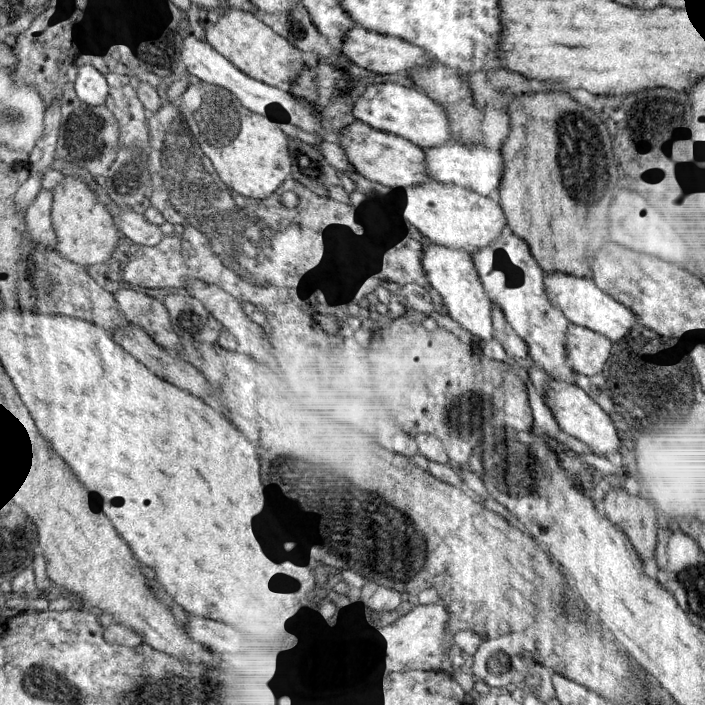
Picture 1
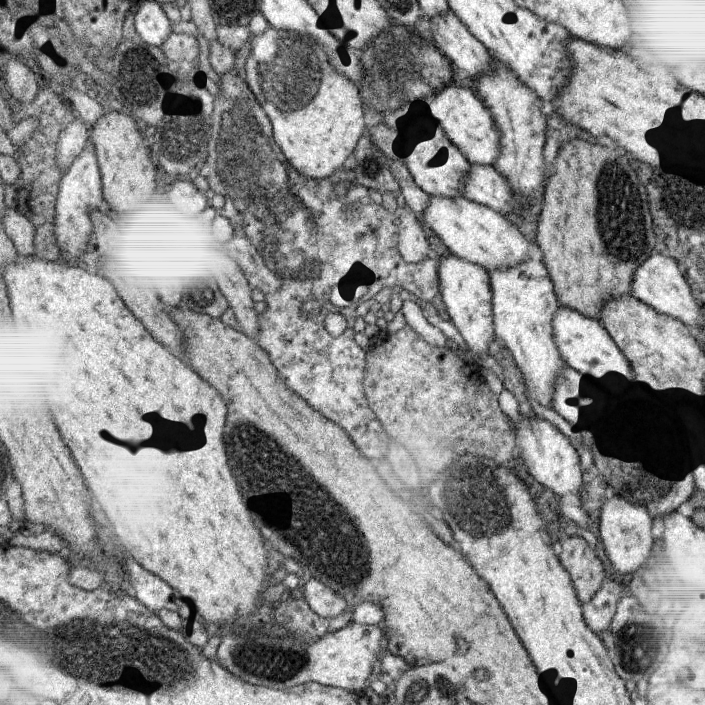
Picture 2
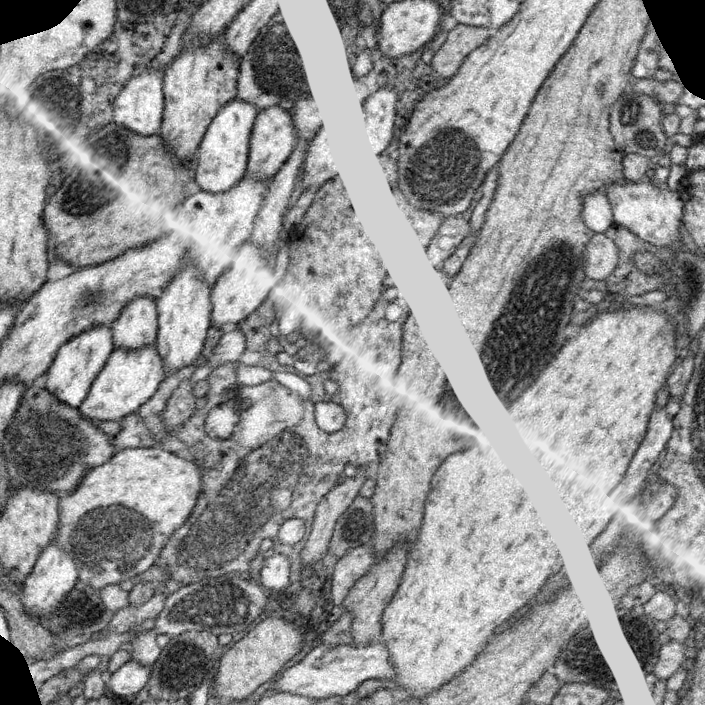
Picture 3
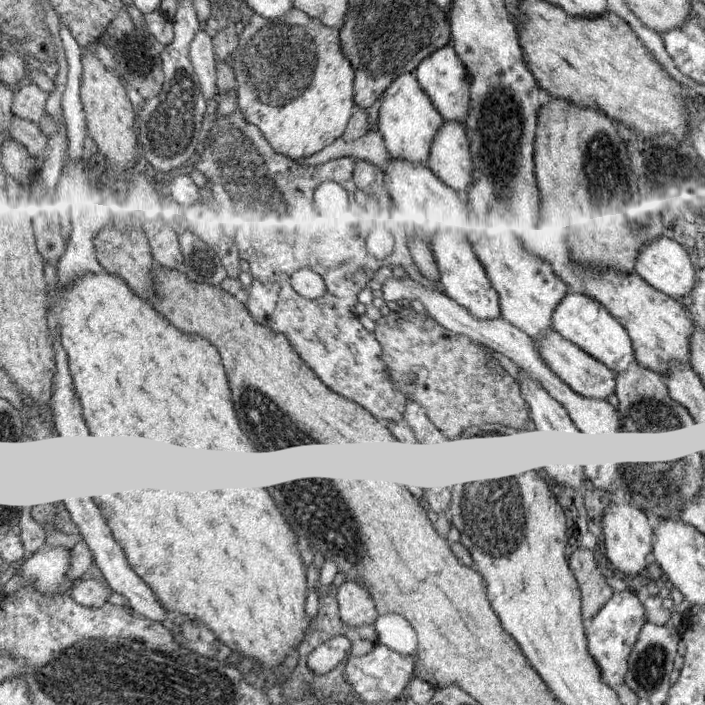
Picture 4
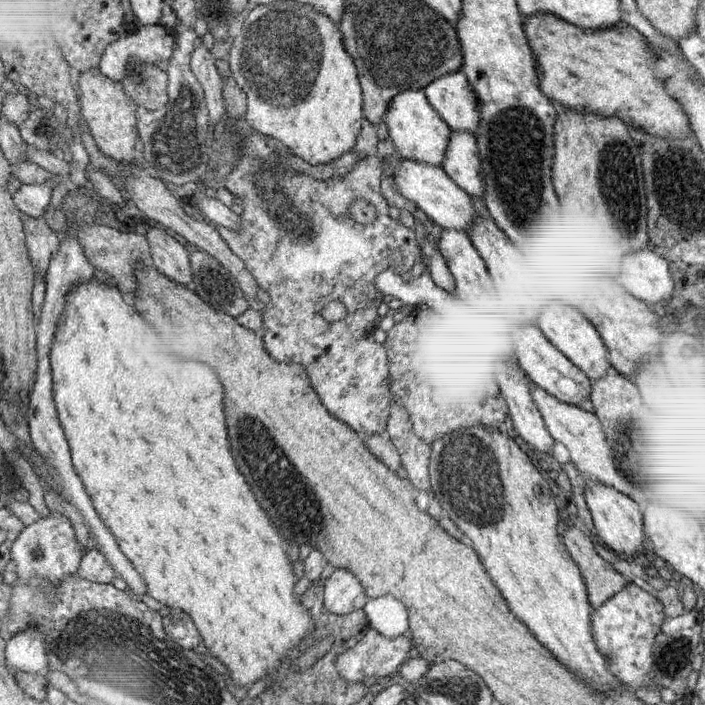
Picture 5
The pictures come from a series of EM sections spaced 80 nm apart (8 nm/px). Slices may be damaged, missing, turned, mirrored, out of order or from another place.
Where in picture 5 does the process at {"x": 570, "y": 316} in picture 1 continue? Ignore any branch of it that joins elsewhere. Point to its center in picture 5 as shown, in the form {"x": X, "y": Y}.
{"x": 566, "y": 328}

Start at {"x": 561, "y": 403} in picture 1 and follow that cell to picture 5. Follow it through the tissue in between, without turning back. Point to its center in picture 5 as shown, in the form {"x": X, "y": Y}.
{"x": 512, "y": 382}

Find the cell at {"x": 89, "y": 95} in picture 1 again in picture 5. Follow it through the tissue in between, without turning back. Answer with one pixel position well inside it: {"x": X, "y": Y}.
{"x": 147, "y": 1}

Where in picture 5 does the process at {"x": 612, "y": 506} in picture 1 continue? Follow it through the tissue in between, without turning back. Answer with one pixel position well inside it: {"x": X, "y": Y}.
{"x": 601, "y": 580}

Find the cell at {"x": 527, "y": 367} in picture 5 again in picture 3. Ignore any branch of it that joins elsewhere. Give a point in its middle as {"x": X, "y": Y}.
{"x": 273, "y": 137}

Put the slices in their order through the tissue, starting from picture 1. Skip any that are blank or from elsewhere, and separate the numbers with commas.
1, 2, 3, 4, 5

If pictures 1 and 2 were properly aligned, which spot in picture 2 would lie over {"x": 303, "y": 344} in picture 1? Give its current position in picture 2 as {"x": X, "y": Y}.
{"x": 301, "y": 336}

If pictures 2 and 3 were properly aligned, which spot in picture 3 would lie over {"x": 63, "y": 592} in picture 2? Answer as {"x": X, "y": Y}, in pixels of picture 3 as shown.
{"x": 694, "y": 510}

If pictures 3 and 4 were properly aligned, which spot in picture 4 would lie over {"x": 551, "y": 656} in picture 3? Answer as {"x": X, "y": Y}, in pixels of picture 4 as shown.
{"x": 12, "y": 405}

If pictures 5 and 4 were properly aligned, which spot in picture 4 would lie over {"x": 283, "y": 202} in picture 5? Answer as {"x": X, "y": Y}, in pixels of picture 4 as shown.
{"x": 254, "y": 184}

